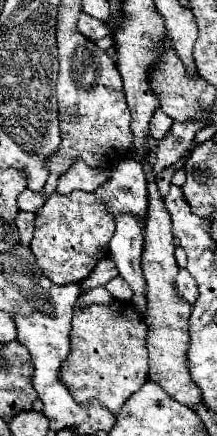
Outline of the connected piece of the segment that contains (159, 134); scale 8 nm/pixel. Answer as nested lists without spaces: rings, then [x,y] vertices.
[[[157,109],[151,117],[151,125],[149,125],[149,131],[151,131],[151,137],[155,137],[157,141],[165,137],[165,133],[171,129],[173,121],[169,115],[165,115],[161,109]]]

